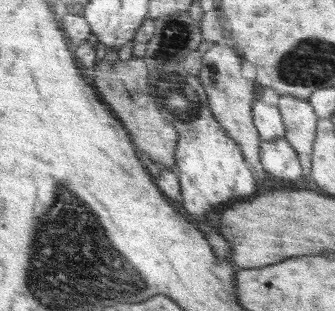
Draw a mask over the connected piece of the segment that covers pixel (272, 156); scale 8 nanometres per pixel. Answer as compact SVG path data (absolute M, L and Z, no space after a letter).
M279 137L273 141L264 141L260 148L260 161L265 171L277 178L301 181L302 165L297 152L289 142Z

